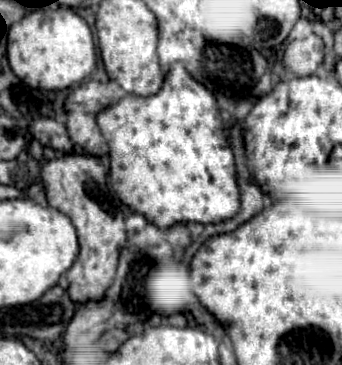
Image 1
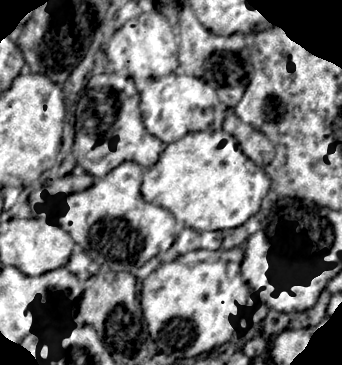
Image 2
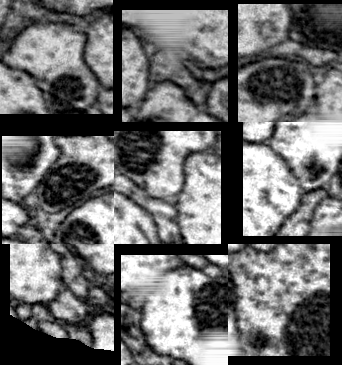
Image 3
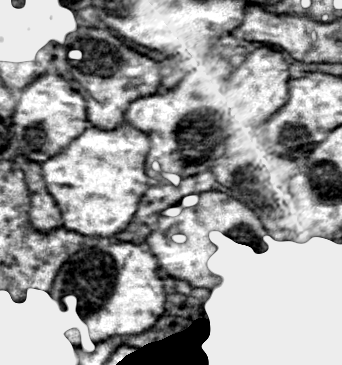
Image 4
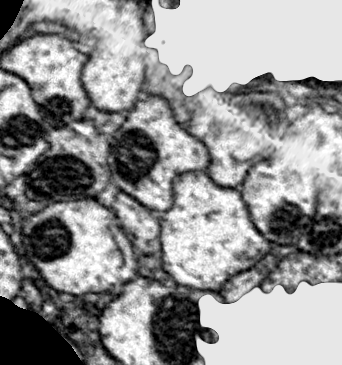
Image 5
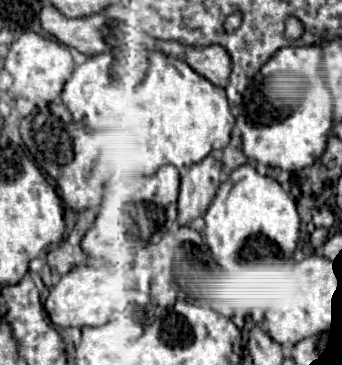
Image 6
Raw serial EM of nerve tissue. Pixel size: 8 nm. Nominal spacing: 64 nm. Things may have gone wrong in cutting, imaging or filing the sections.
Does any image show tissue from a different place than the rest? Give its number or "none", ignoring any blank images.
1

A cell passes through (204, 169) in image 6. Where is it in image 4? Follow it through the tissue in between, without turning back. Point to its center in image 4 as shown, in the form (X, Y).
(161, 198)

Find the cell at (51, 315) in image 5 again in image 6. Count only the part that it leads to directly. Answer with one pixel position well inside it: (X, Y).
(325, 218)

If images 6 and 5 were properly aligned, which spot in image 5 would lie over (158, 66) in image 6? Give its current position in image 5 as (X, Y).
(260, 245)

